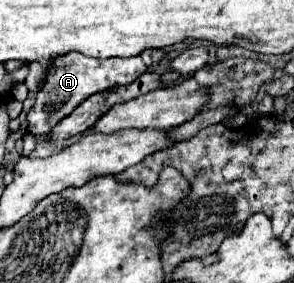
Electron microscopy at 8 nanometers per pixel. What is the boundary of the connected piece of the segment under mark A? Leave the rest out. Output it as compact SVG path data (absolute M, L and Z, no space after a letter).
M71 52L71 54L59 56L49 66L49 70L47 70L47 78L45 78L43 88L37 92L35 106L27 112L27 122L29 122L27 130L29 130L29 134L33 134L33 136L47 136L61 118L65 118L75 106L79 106L91 94L109 90L113 86L131 84L145 70L147 70L147 66L143 64L141 56L131 56L131 58L105 58L105 60L87 58L85 54L79 54L79 52Z

